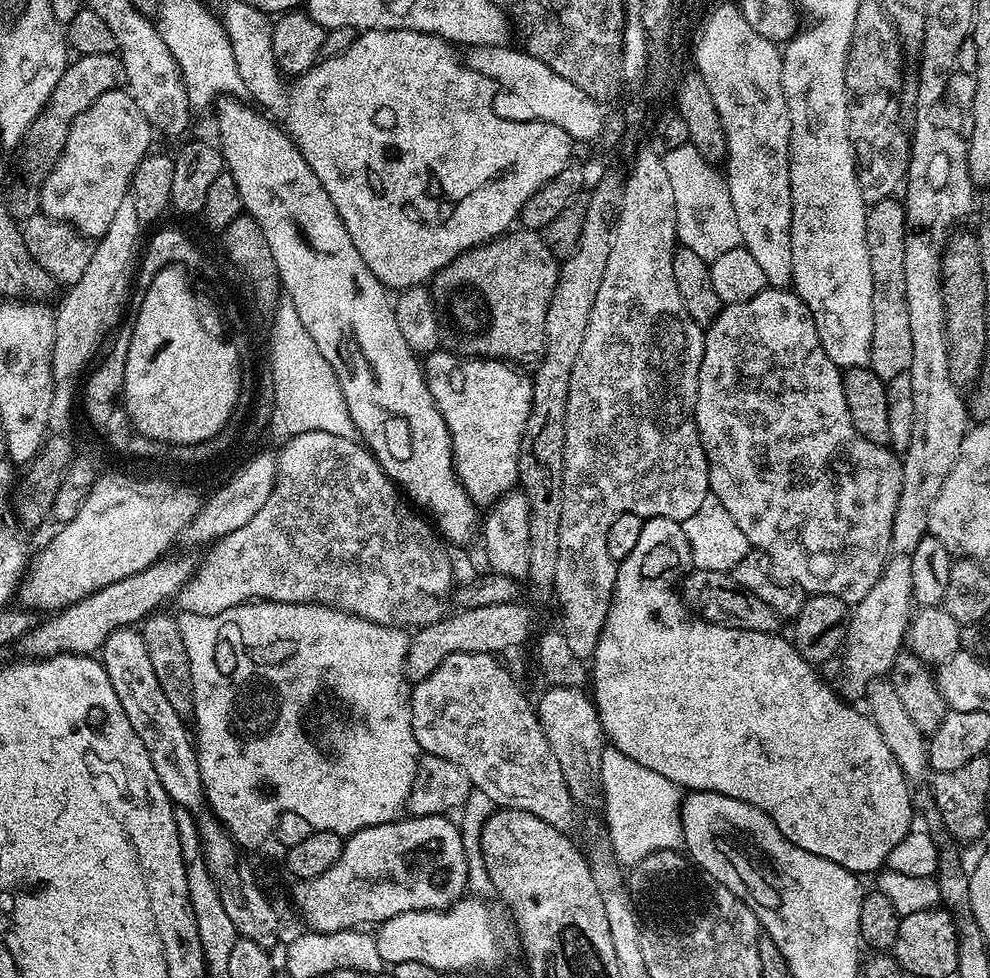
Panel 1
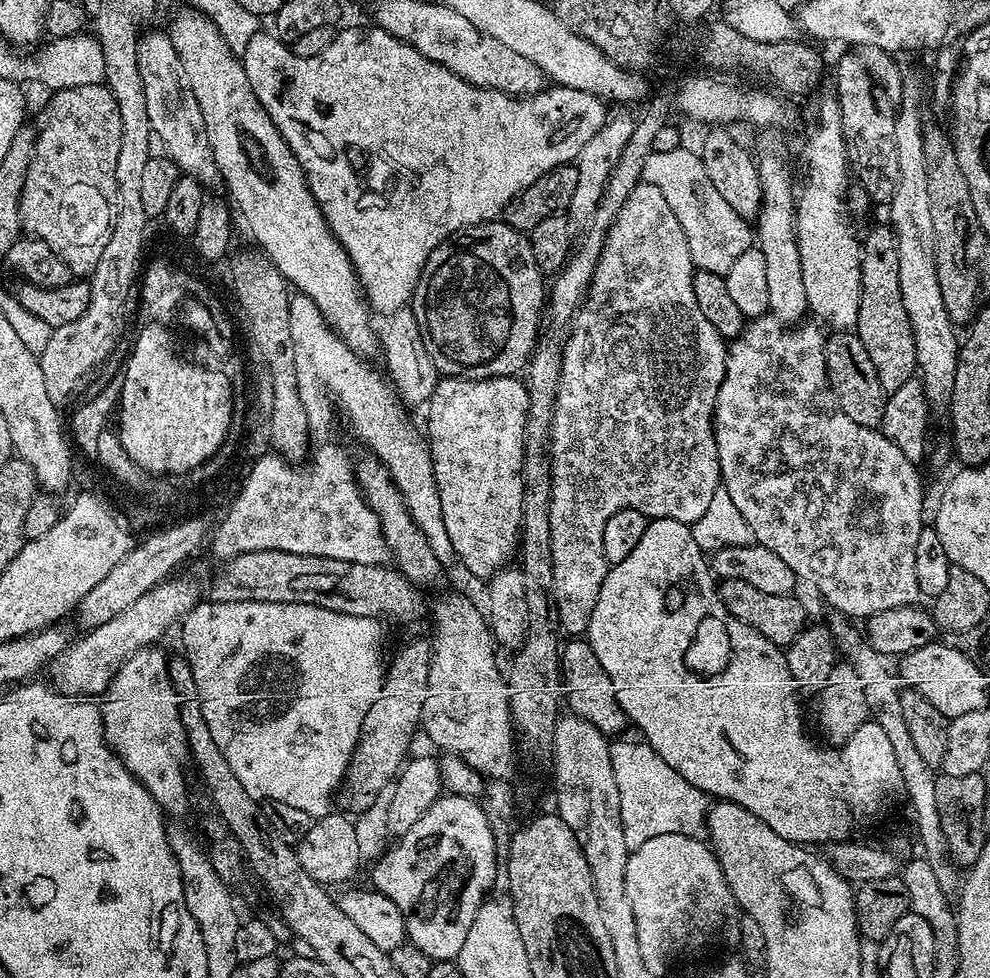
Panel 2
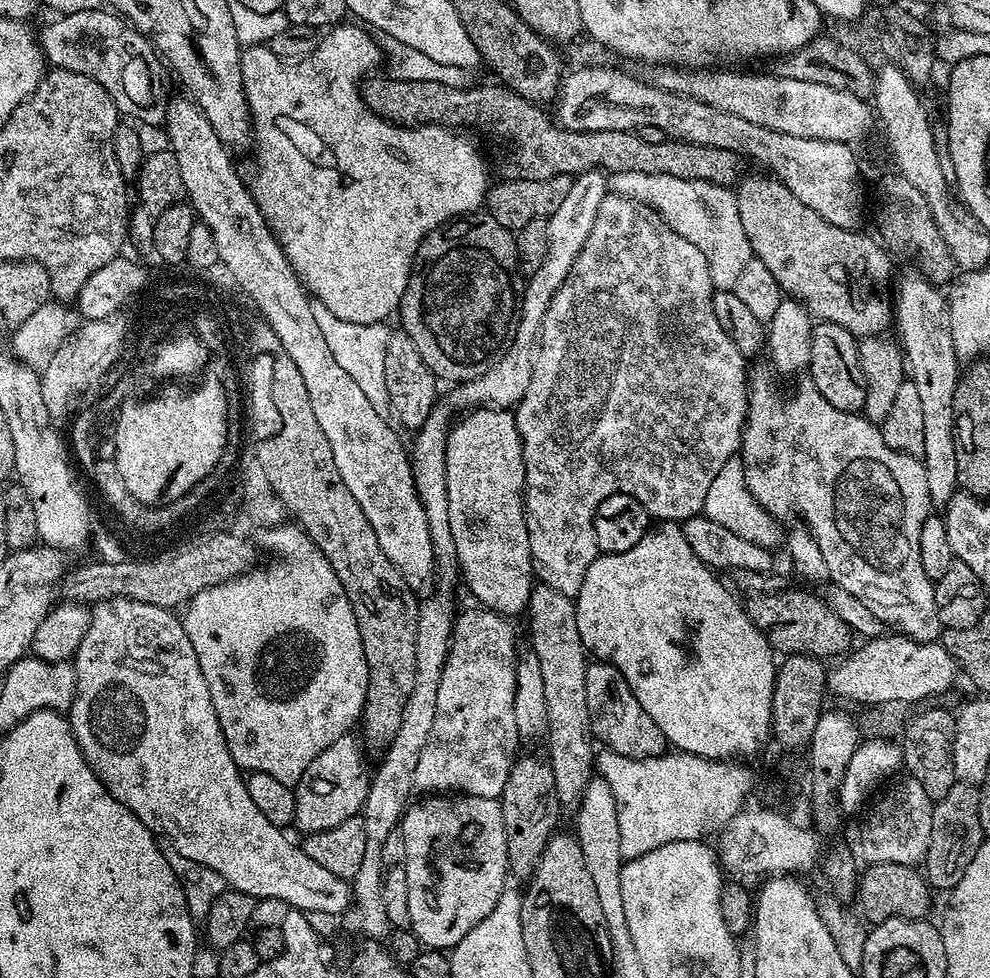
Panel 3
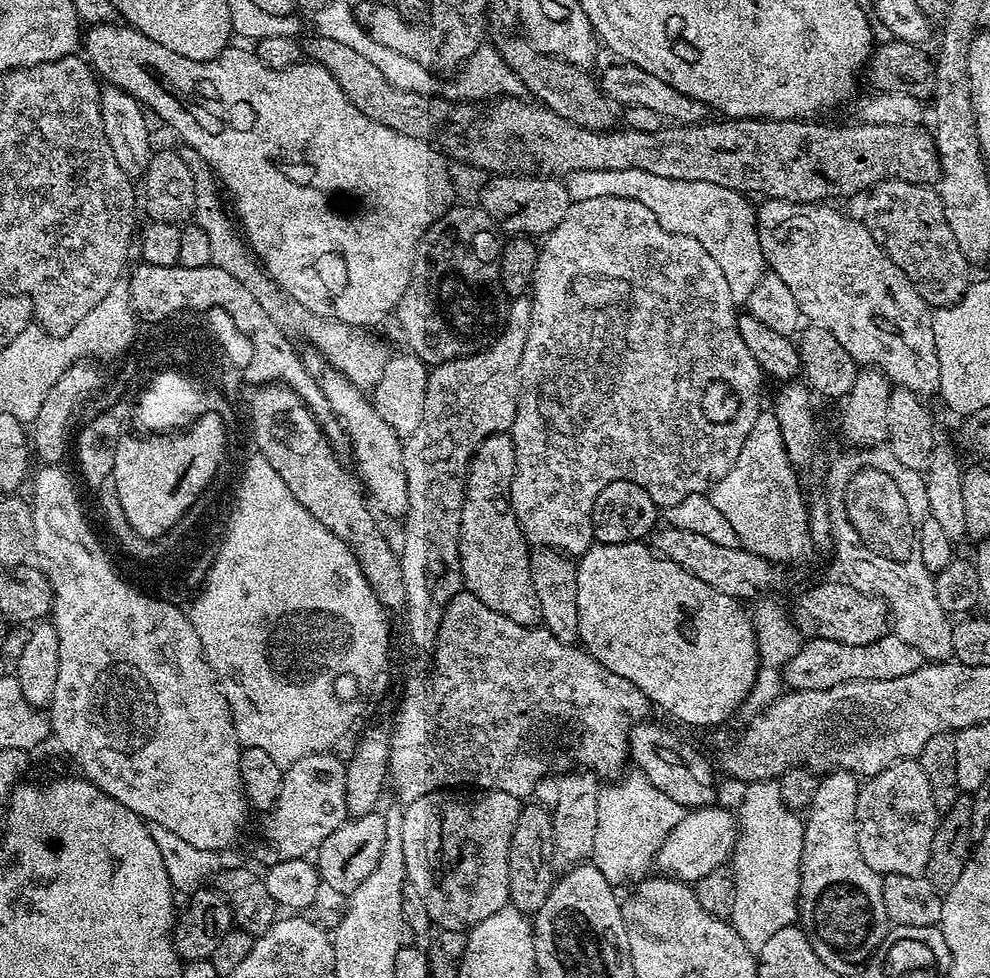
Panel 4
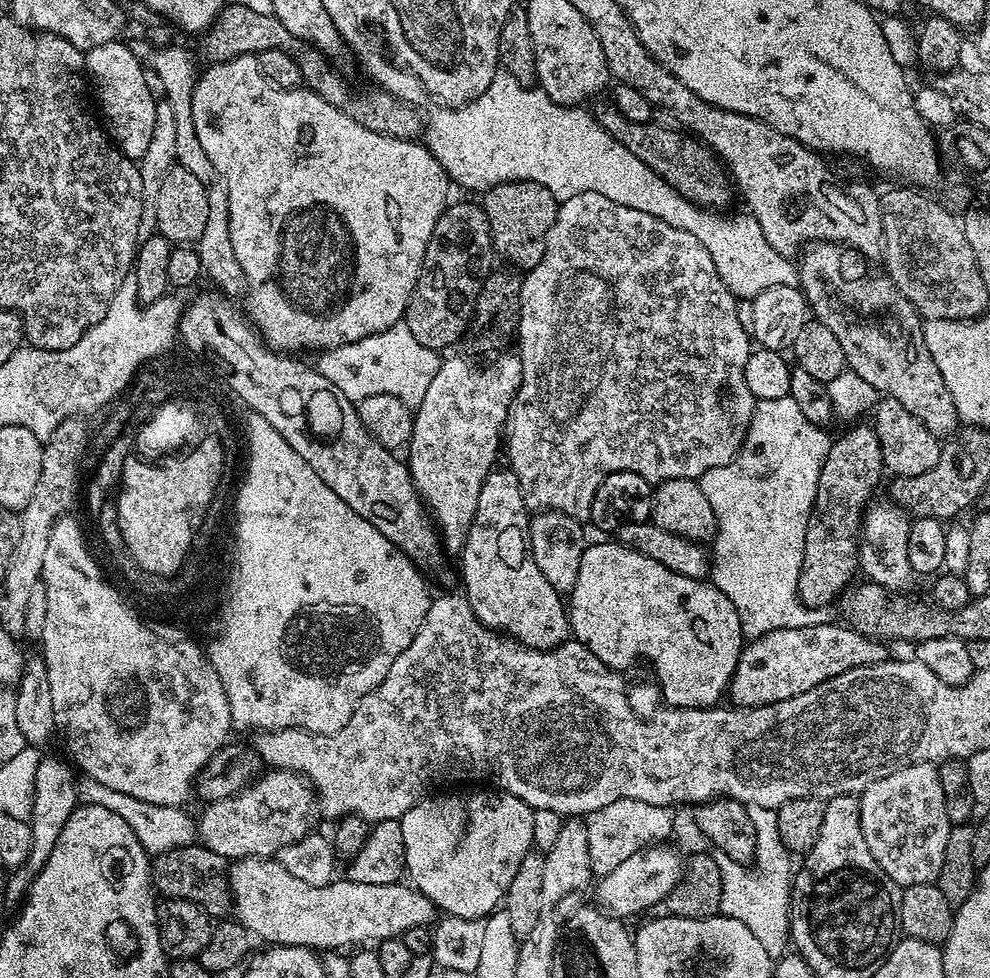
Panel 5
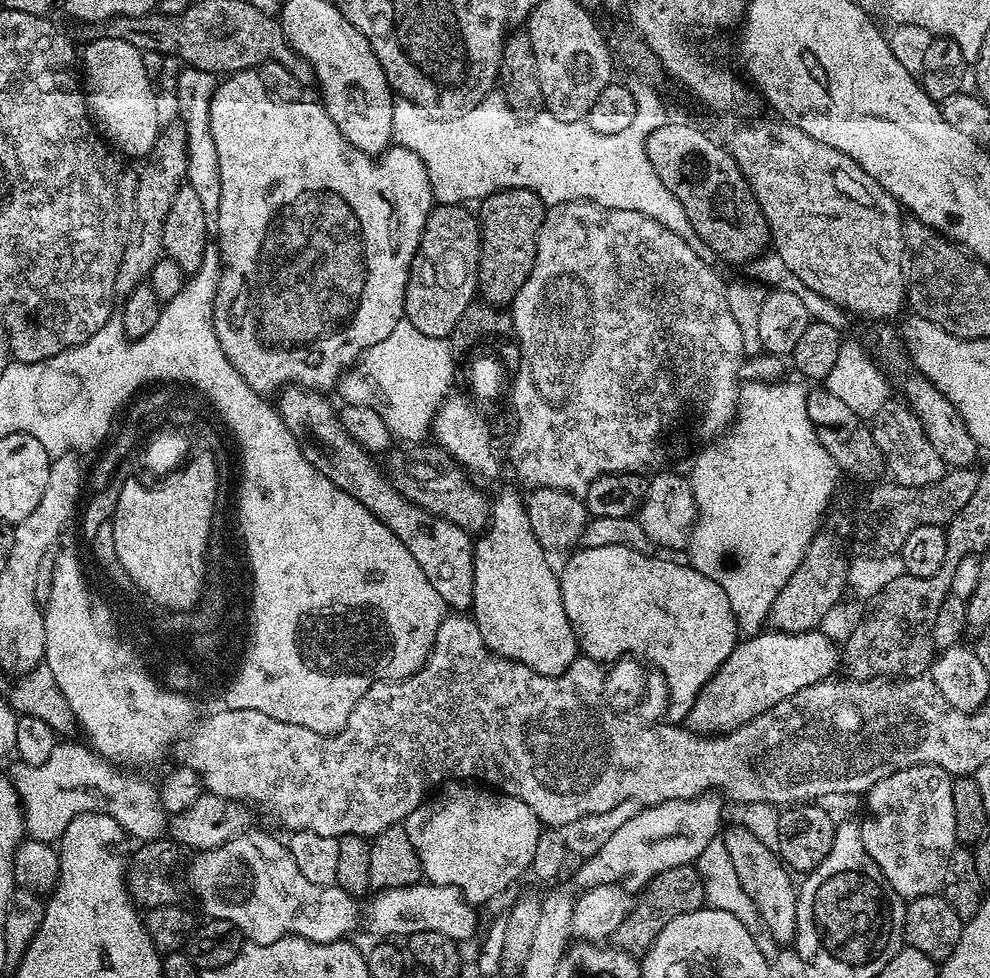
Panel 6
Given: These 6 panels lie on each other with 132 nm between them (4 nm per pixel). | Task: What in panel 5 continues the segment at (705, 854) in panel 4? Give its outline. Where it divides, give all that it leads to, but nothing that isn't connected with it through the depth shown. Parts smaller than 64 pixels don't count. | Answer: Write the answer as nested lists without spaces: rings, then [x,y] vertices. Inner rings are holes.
[[[645,846],[639,852],[630,854],[630,858],[626,858],[626,862],[620,863],[616,869],[610,870],[610,874],[599,877],[594,888],[597,900],[595,903],[617,918],[636,916],[647,908],[648,911],[655,909],[657,904],[664,901],[666,894],[674,890],[674,886],[686,871],[682,856],[680,860],[674,849],[664,847],[668,846]]]

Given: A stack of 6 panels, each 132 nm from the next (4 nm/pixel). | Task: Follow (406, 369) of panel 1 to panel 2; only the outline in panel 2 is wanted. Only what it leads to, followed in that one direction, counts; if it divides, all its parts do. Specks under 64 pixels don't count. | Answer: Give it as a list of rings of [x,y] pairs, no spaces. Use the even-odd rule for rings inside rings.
[[[184,6],[181,8],[182,8],[181,12],[178,13],[177,16],[173,18],[172,25],[170,25],[170,26],[167,25],[166,31],[168,33],[168,37],[171,38],[171,40],[174,42],[174,50],[178,54],[178,58],[180,59],[180,61],[182,62],[182,66],[184,67],[184,78],[186,81],[186,86],[190,90],[194,90],[194,98],[198,98],[198,106],[202,106],[202,122],[206,122],[206,138],[208,139],[208,141],[210,142],[210,146],[212,147],[212,153],[214,154],[214,162],[216,163],[216,165],[218,166],[218,170],[220,171],[221,181],[223,182],[224,186],[226,186],[226,185],[228,186],[228,192],[230,195],[232,195],[233,201],[231,200],[231,203],[234,205],[234,208],[235,208],[234,203],[236,203],[237,209],[235,208],[235,211],[238,213],[238,216],[239,216],[238,211],[240,211],[241,218],[244,219],[246,223],[248,223],[249,228],[252,230],[253,238],[257,240],[257,242],[255,241],[255,243],[258,245],[259,251],[263,252],[264,255],[267,256],[268,259],[272,261],[272,264],[274,265],[274,267],[276,267],[277,270],[279,270],[280,273],[282,273],[282,275],[284,275],[285,280],[288,281],[289,285],[291,285],[291,287],[293,289],[295,289],[295,291],[297,293],[299,293],[299,295],[305,296],[306,298],[310,298],[310,302],[314,302],[314,306],[318,306],[318,310],[324,316],[324,320],[325,320],[325,322],[328,323],[328,327],[331,328],[332,331],[335,332],[336,335],[339,336],[340,339],[344,341],[345,346],[347,346],[347,348],[349,350],[351,350],[352,352],[355,352],[356,355],[361,358],[369,358],[368,356],[372,356],[374,354],[377,355],[378,332],[375,327],[372,329],[372,324],[370,321],[368,321],[368,316],[370,317],[370,309],[368,307],[368,301],[364,299],[364,289],[361,288],[361,286],[360,286],[360,279],[358,279],[358,277],[356,277],[356,271],[354,270],[354,266],[350,262],[350,258],[346,254],[346,250],[342,247],[342,245],[340,245],[340,243],[338,242],[338,238],[330,230],[330,226],[328,225],[328,219],[326,219],[326,217],[324,217],[324,215],[322,214],[322,210],[318,206],[318,202],[316,201],[316,199],[314,198],[314,194],[310,190],[310,186],[308,185],[308,179],[306,179],[304,176],[304,171],[302,170],[302,166],[298,162],[298,158],[294,158],[294,154],[290,150],[290,146],[286,142],[286,138],[282,138],[282,134],[278,130],[278,126],[274,126],[274,122],[270,118],[270,114],[266,114],[266,110],[262,106],[262,102],[258,102],[258,98],[254,94],[254,86],[250,86],[250,78],[248,77],[248,75],[246,74],[246,70],[244,69],[243,59],[241,59],[241,57],[239,55],[237,55],[237,53],[232,52],[230,50],[230,46],[228,45],[228,43],[225,42],[225,40],[222,38],[222,34],[218,30],[218,26],[214,26],[214,22],[210,22],[209,20],[207,20],[207,18],[205,18],[205,16],[200,15],[199,12],[197,12],[187,6]]]

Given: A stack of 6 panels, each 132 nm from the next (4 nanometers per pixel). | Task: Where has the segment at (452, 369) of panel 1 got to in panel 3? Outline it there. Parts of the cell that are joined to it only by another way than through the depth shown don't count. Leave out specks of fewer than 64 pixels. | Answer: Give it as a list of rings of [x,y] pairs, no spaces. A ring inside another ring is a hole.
[[[473,408],[467,414],[461,415],[448,429],[446,442],[446,502],[450,502],[450,534],[454,534],[454,550],[459,575],[464,575],[464,584],[472,591],[477,605],[483,606],[490,612],[498,612],[505,618],[513,618],[525,611],[530,602],[530,594],[534,587],[534,565],[530,554],[530,538],[528,526],[524,517],[524,451],[522,438],[516,425],[516,417],[511,411],[503,408]]]

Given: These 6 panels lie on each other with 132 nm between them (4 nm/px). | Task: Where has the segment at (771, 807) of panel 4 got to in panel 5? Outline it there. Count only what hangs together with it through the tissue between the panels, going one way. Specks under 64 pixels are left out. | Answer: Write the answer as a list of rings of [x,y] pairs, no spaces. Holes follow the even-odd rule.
[[[725,852],[715,853],[718,870],[722,872],[722,902],[719,915],[738,918],[766,946],[766,954],[779,958],[790,948],[790,905],[792,903],[792,872],[787,860],[780,856],[776,868],[768,864],[765,868],[752,868],[732,860]]]

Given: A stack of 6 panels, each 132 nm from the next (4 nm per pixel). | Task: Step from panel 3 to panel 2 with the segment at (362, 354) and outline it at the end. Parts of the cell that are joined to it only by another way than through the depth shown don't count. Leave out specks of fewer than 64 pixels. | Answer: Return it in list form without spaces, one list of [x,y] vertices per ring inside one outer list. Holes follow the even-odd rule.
[[[299,294],[290,299],[290,334],[294,338],[294,358],[296,359],[296,377],[298,394],[306,406],[309,429],[328,428],[332,424],[332,404],[328,401],[328,392],[340,403],[340,408],[352,419],[352,428],[356,436],[369,448],[371,455],[386,466],[392,481],[398,486],[412,520],[426,534],[434,558],[442,566],[457,563],[454,542],[446,531],[446,522],[442,519],[442,498],[438,498],[438,486],[434,482],[432,455],[427,439],[408,421],[403,412],[401,401],[383,375],[375,376],[367,368],[365,361],[345,346],[344,341],[328,327],[324,316],[310,302],[310,298]]]

